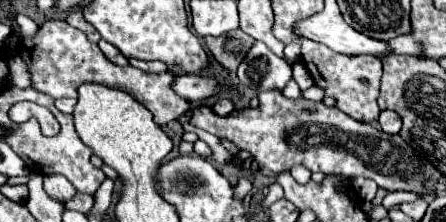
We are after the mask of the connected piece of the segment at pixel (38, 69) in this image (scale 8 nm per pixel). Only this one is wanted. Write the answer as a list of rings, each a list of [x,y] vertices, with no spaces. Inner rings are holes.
[[[64,20],[44,22],[38,28],[34,40],[24,40],[20,48],[20,56],[28,62],[28,68],[32,72],[32,88],[52,94],[52,98],[64,98],[64,96],[76,98],[80,84],[96,82],[130,94],[136,102],[140,102],[152,112],[154,122],[160,126],[168,124],[170,120],[178,120],[180,116],[192,110],[192,104],[172,90],[172,82],[176,78],[174,72],[166,70],[160,74],[148,74],[130,64],[116,66],[102,54],[102,50],[96,44],[88,42],[84,32],[80,32],[78,28],[70,26]]]

